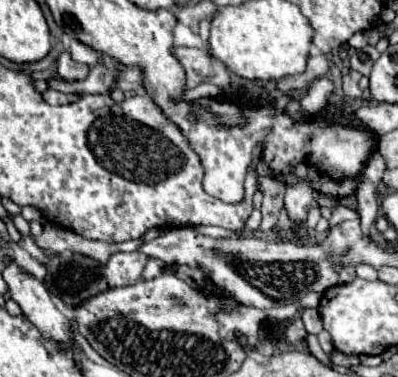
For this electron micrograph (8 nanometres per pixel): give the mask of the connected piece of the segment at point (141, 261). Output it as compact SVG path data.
M114 252L106 264L100 264L98 260L84 256L84 254L70 254L70 256L54 256L50 258L50 262L46 264L46 278L44 278L44 286L48 288L48 292L52 296L58 296L66 306L80 306L84 300L98 296L110 288L124 288L124 286L132 286L140 280L142 270L148 262L148 256L144 256L142 252Z

